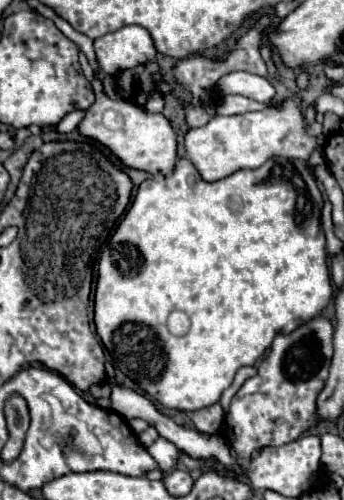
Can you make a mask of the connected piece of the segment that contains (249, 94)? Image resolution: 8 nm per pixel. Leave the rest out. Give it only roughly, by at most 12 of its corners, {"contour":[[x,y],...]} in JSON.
{"contour":[[238,72],[222,78],[222,94],[268,104],[276,90],[268,78]]}

